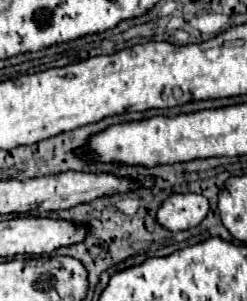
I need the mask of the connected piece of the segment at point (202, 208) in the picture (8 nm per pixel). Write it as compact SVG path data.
M170 194L158 208L156 220L162 228L178 232L198 226L208 214L208 200L200 194Z

